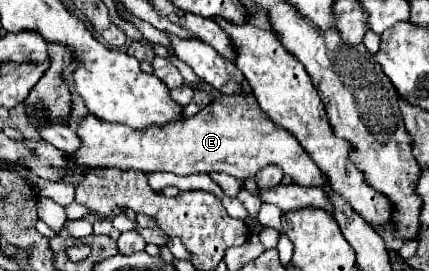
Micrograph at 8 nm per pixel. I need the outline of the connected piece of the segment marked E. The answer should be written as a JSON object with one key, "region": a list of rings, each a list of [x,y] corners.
{"region":[[[233,94],[213,100],[201,112],[185,118],[181,124],[169,124],[169,128],[145,128],[145,132],[117,124],[97,120],[93,114],[79,122],[77,130],[81,148],[73,156],[73,164],[81,168],[119,168],[149,172],[173,172],[179,176],[225,172],[239,182],[255,176],[265,166],[279,166],[297,186],[321,186],[325,184],[323,172],[301,148],[297,138],[285,128],[271,122],[261,112],[253,94]]]}

